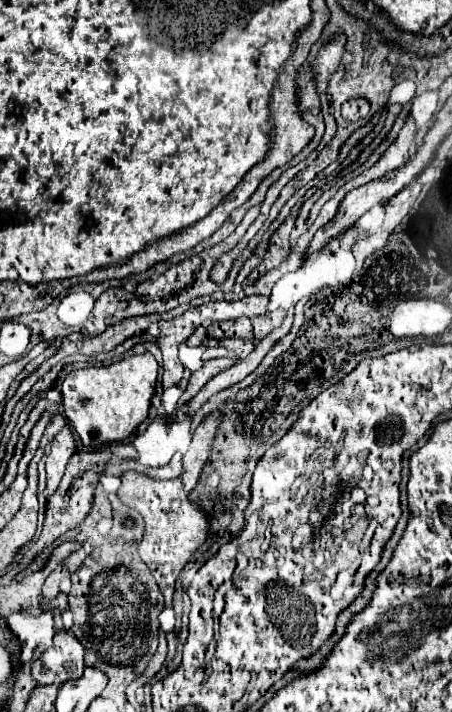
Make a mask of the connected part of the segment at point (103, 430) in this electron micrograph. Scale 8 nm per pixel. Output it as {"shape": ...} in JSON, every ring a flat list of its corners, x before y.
{"shape":[[152,353,132,355,108,367,86,367,70,371,62,383,64,417,70,429,88,449,100,447,106,441,112,443,130,437,148,417,156,377,158,363]]}

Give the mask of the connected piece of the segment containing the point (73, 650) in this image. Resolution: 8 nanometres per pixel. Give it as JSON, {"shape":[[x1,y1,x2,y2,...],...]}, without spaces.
{"shape":[[58,631,52,645,32,663,32,677,40,685,62,685,84,671,84,647,70,631]]}

